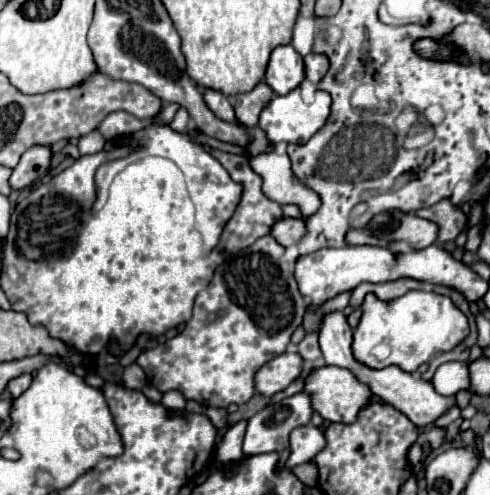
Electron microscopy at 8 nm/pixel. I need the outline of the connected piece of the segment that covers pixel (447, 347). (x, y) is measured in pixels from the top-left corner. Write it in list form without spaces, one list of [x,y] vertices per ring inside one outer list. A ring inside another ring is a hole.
[[[408,291],[406,295],[390,301],[382,301],[374,293],[368,293],[360,309],[360,323],[352,333],[352,355],[370,369],[400,365],[406,373],[414,373],[422,363],[428,363],[434,353],[452,351],[470,333],[468,317],[452,303],[450,297],[434,291]],[[374,349],[386,349],[388,357],[378,361],[372,355]]]

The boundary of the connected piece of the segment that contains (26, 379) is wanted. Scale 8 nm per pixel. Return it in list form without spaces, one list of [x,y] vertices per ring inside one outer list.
[[[24,373],[24,375],[20,375],[20,377],[14,377],[14,379],[8,383],[8,387],[6,387],[6,389],[12,393],[12,397],[18,397],[22,391],[26,391],[26,389],[28,389],[30,381],[32,381],[32,375]]]

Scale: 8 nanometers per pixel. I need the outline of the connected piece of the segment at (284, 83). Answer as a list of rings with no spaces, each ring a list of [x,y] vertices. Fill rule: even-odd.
[[[282,45],[272,51],[268,71],[266,71],[266,85],[272,87],[274,93],[284,95],[296,89],[304,81],[304,61],[294,51],[292,45]]]

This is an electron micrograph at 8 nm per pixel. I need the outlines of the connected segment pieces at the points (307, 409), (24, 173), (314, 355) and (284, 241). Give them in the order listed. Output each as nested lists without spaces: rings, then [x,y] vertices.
[[[296,393],[292,397],[282,399],[276,405],[270,405],[262,411],[258,411],[254,417],[248,419],[248,429],[244,435],[244,455],[256,455],[256,453],[270,453],[270,451],[284,451],[288,447],[288,435],[292,429],[300,425],[308,425],[312,419],[312,397],[308,393]]]
[[[34,145],[30,147],[20,163],[16,165],[12,177],[10,177],[10,185],[12,189],[24,189],[30,187],[32,181],[36,181],[38,177],[42,177],[52,161],[52,149],[46,145]]]
[[[308,333],[300,343],[298,343],[298,353],[304,361],[316,361],[322,357],[320,347],[318,347],[318,335],[316,333]]]
[[[284,217],[272,227],[272,235],[282,247],[296,245],[300,241],[300,237],[304,237],[304,219],[286,219]]]

